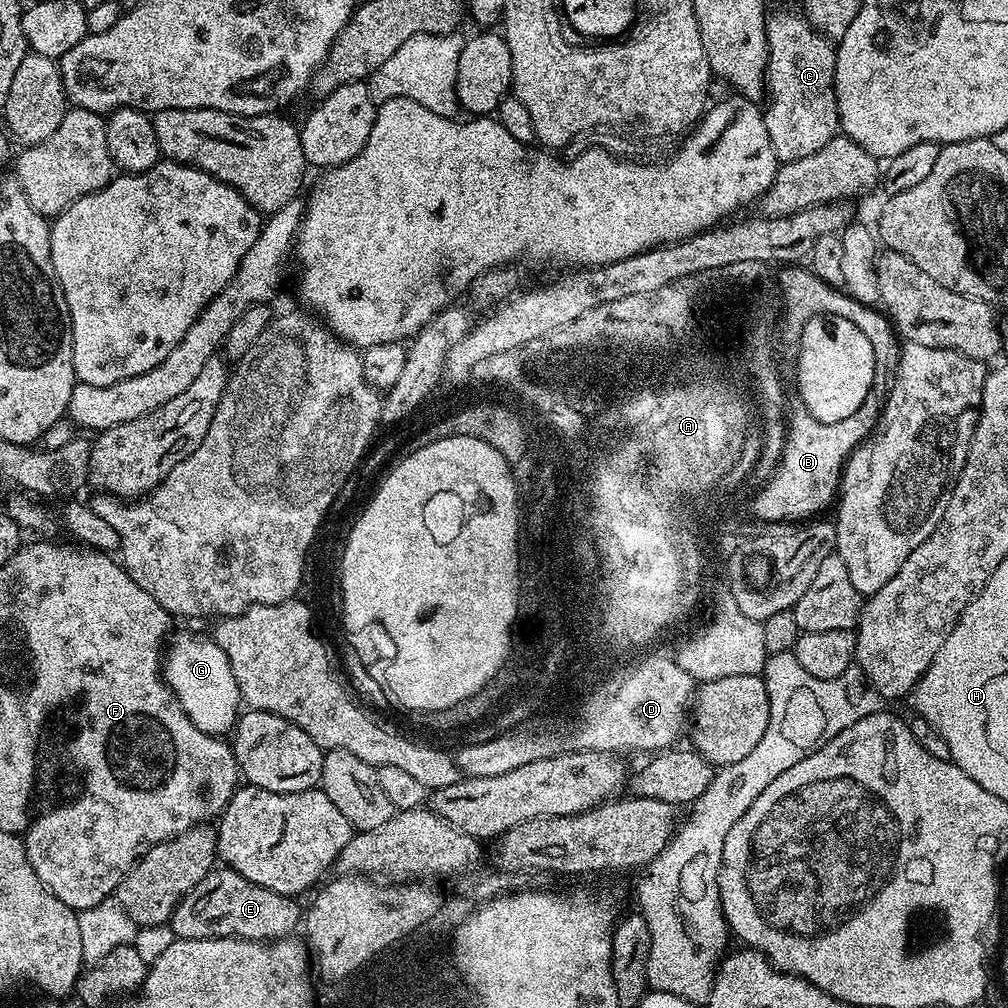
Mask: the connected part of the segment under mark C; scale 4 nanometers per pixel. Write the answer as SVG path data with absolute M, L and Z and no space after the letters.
M776 12L767 17L768 75L763 113L770 146L780 162L822 150L840 132L833 41L812 27L807 16L796 12Z

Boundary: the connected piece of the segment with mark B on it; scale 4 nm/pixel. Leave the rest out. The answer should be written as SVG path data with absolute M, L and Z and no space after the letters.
M852 299L852 304L848 304L848 316L852 312L856 312L856 326L862 334L866 335L874 346L874 362L875 362L875 381L872 383L871 394L864 399L864 404L858 410L854 410L854 414L850 414L850 418L842 418L842 422L834 422L833 424L819 425L815 430L817 432L792 432L787 433L784 441L784 449L781 450L780 461L775 468L771 469L768 481L760 488L760 493L752 500L752 512L757 521L767 522L804 522L809 518L815 517L822 511L832 499L835 499L840 487L840 477L844 470L844 465L848 462L848 457L859 446L861 442L871 437L876 430L876 423L880 421L880 414L884 410L884 401L889 393L892 392L893 384L896 381L897 366L900 365L900 349L901 343L898 334L891 320L887 315L864 303Z

